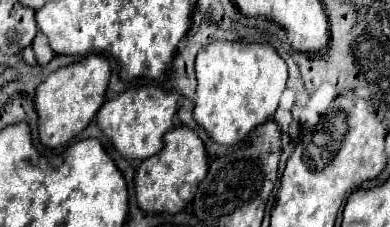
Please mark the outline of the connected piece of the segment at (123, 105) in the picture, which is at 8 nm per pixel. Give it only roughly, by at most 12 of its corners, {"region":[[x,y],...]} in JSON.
{"region":[[178,92],[108,98],[96,124],[126,160],[162,150]]}

